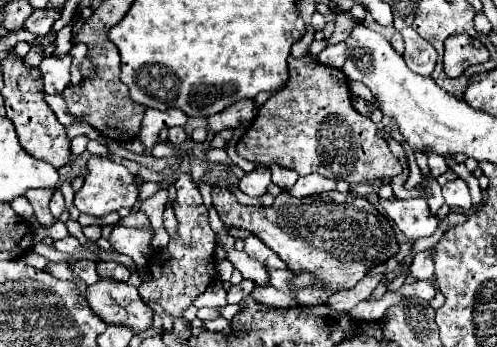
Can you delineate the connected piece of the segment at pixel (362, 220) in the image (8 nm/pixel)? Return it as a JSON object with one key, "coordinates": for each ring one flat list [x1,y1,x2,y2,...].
{"coordinates":[[213,189,213,207,227,227,247,229,257,235,269,249,273,249,289,269,311,271,325,289,301,289,295,297,299,305,325,305,327,297,339,289,353,289,367,271,389,257,399,253,399,245,393,227,365,197,357,197,349,191,327,191,303,199,291,197,287,191,281,193,273,207,247,207,225,189]]}

